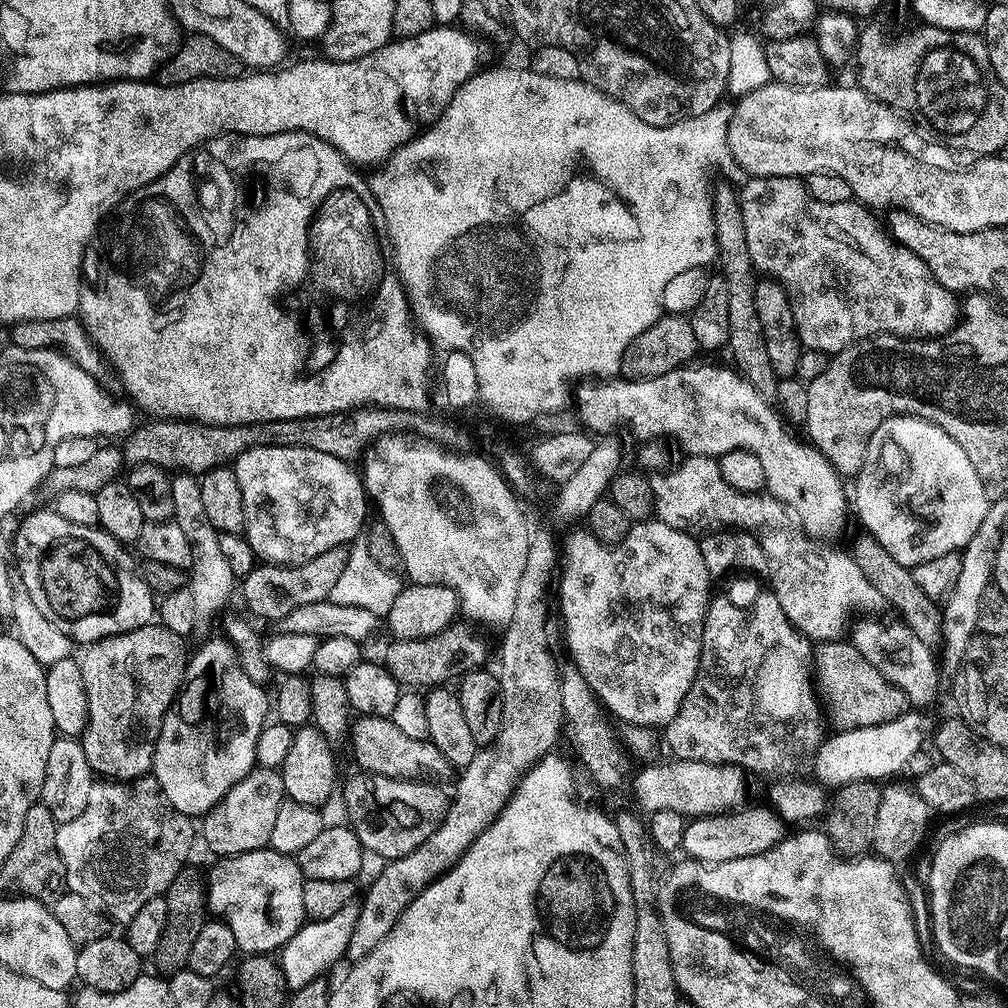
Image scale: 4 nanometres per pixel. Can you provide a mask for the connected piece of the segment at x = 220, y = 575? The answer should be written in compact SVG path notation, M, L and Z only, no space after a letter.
M176 474L172 476L174 490L174 519L192 547L192 567L187 577L186 586L190 590L190 598L194 598L194 614L197 621L204 622L211 616L216 616L228 604L232 596L232 587L237 587L238 577L232 573L226 562L222 549L218 546L220 533L210 526L210 518L206 518L206 509L202 502L200 481L192 474Z

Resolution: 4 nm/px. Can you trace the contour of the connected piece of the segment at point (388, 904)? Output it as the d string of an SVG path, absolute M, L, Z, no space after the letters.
M536 536L531 537L530 543L528 545L528 553L526 554L526 566L522 569L522 578L518 578L518 594L514 601L514 618L510 618L507 628L503 629L502 636L504 636L504 641L500 644L500 668L498 667L498 675L500 678L500 685L502 686L502 694L504 695L504 701L502 702L502 726L500 727L500 733L497 734L495 742L493 744L481 747L477 751L474 762L470 762L470 766L466 766L460 773L455 781L456 784L456 796L451 797L448 812L444 815L444 820L440 824L438 830L434 830L434 834L430 834L430 838L426 838L426 842L422 842L422 846L418 846L418 850L410 850L410 854L405 856L400 856L397 860L389 860L383 865L384 869L377 874L372 880L372 885L368 888L368 893L365 894L364 900L362 896L362 901L360 904L360 914L358 916L358 922L354 924L354 934L350 934L350 946L348 947L346 956L349 961L355 962L366 958L366 954L370 954L370 950L374 950L374 946L378 946L378 942L382 942L382 938L386 938L386 934L390 934L390 930L394 930L394 922L398 922L398 918L402 918L402 914L406 910L406 906L410 906L410 902L414 902L414 898L418 898L418 894L422 894L422 890L426 890L426 886L430 886L440 877L442 874L446 874L452 867L455 866L457 862L466 854L466 850L476 841L478 834L482 834L488 827L494 823L497 818L500 817L500 812L508 804L508 799L512 797L513 792L515 792L516 787L520 785L520 779L528 773L537 762L543 756L549 755L553 751L552 748L556 744L556 738L560 734L560 726L562 730L562 725L565 723L566 717L564 711L562 710L562 694L560 693L560 673L562 671L561 665L556 665L556 656L552 653L552 632L548 629L548 623L551 622L552 616L554 620L554 612L548 609L548 587L553 587L554 584L554 573L558 568L558 544L551 540L548 536Z

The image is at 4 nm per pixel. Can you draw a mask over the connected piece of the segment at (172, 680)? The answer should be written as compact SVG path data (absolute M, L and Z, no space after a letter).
M153 622L142 626L138 630L123 632L117 636L108 636L105 640L97 640L95 644L89 644L79 653L80 669L82 670L82 682L86 686L86 702L88 703L88 724L84 727L84 735L79 737L82 750L86 750L86 762L90 762L93 773L97 777L110 780L136 780L139 776L149 775L152 771L152 759L158 742L158 734L162 730L164 716L170 710L170 706L176 701L176 694L180 691L180 685L184 682L184 670L190 659L189 649L184 649L185 637L174 634L174 630L165 628L159 622Z

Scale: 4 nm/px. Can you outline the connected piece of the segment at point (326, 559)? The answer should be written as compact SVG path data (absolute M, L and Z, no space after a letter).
M334 546L334 550L326 550L326 554L318 554L318 558L310 558L305 564L269 564L261 563L250 575L243 577L244 600L248 608L256 616L264 620L278 622L290 610L298 606L307 606L310 602L322 602L328 599L330 590L342 575L342 566L346 566L349 549L345 546Z

